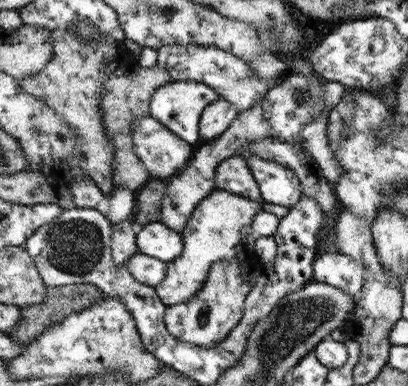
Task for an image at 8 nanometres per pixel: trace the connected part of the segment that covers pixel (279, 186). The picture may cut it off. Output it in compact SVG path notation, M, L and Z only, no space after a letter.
M247 155L244 159L261 186L263 202L290 207L302 198L301 182L286 166L258 156Z

